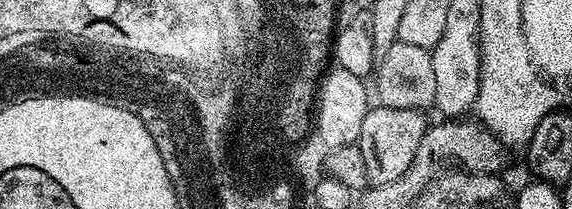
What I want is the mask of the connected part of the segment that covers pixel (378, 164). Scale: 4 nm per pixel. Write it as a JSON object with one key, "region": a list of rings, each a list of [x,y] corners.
{"region":[[[381,106],[371,107],[364,114],[364,126],[360,126],[360,134],[356,141],[360,154],[364,154],[364,162],[368,165],[370,184],[377,186],[396,182],[414,164],[416,150],[424,138],[428,127],[427,113],[416,110],[392,110]]]}

